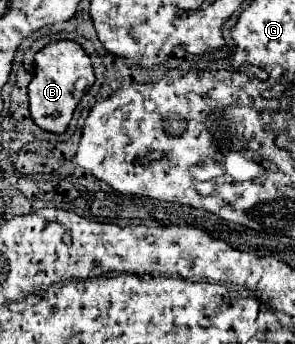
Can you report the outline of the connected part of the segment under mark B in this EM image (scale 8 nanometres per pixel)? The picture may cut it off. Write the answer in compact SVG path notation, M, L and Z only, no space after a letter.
M75 41L49 43L35 55L35 73L29 83L29 111L41 129L51 133L63 133L67 129L73 111L83 97L83 91L75 89L75 83L81 77L85 77L89 83L95 81L91 59Z

